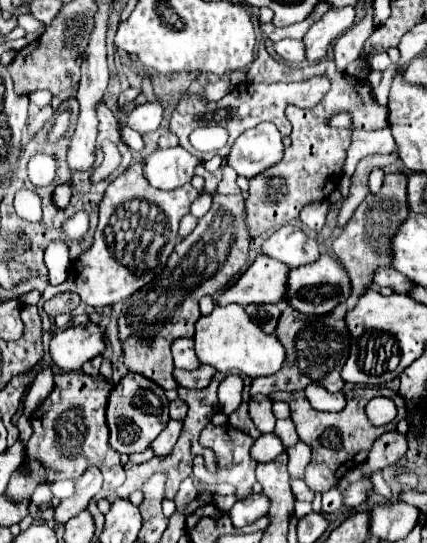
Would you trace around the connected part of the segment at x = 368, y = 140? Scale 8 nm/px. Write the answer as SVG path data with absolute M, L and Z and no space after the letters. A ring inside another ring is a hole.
M379 129L379 131L353 131L353 143L349 149L349 157L345 161L345 177L351 177L355 171L355 165L365 155L373 153L393 153L397 151L397 145L391 137L391 129Z

